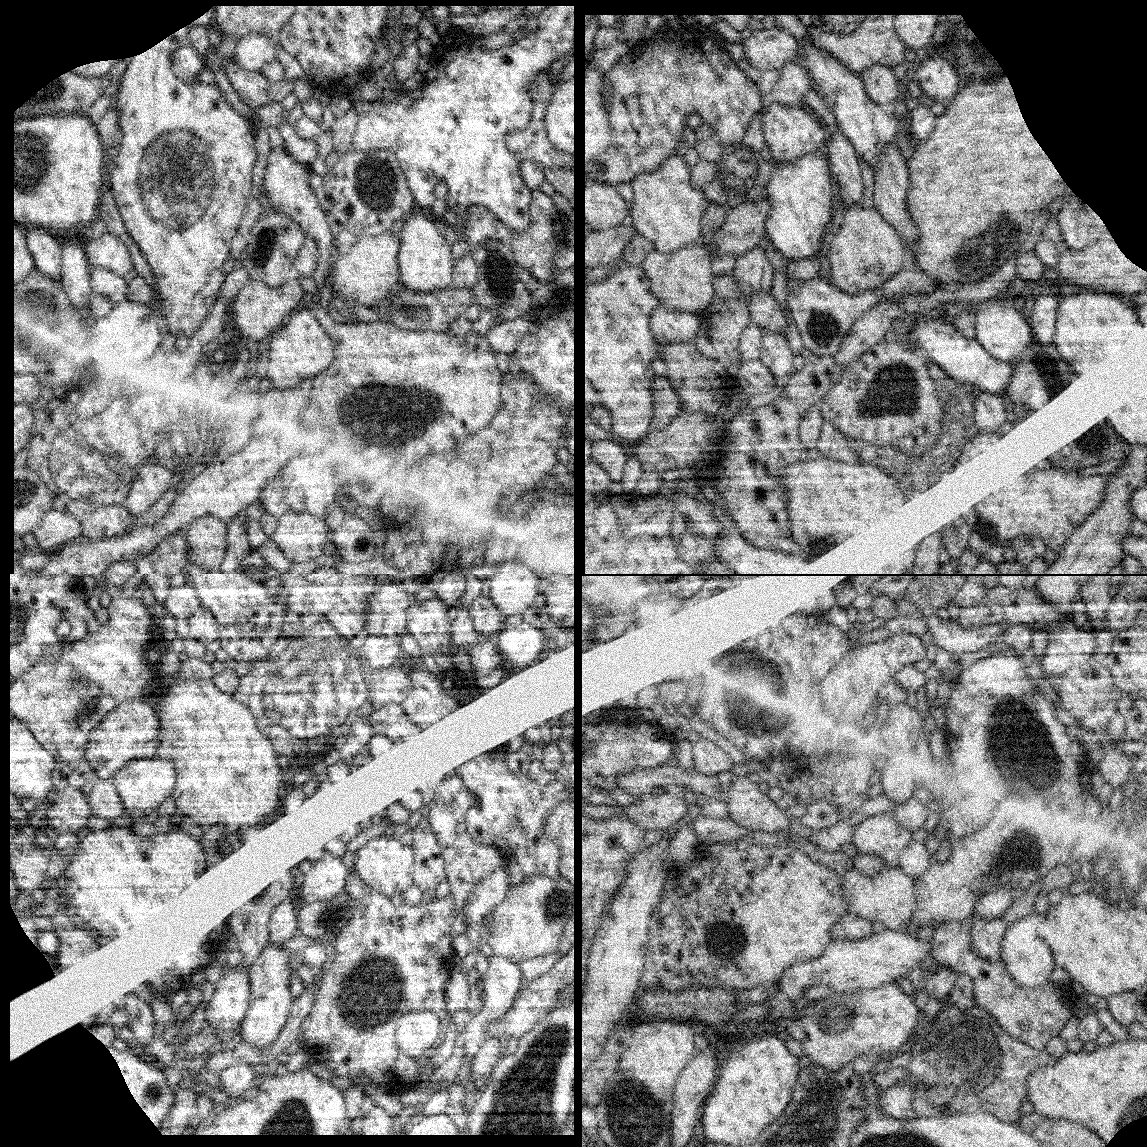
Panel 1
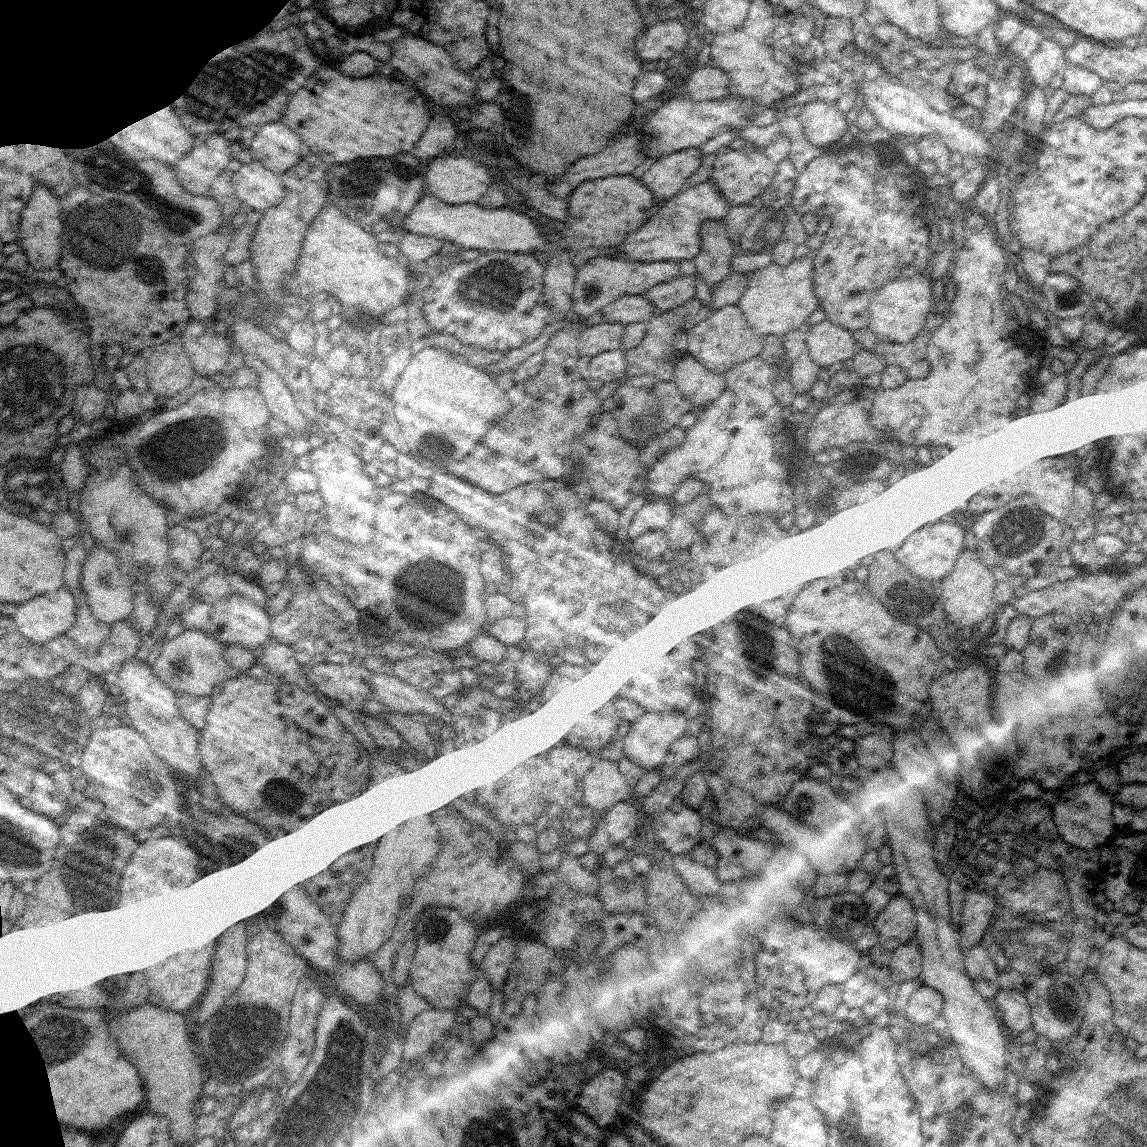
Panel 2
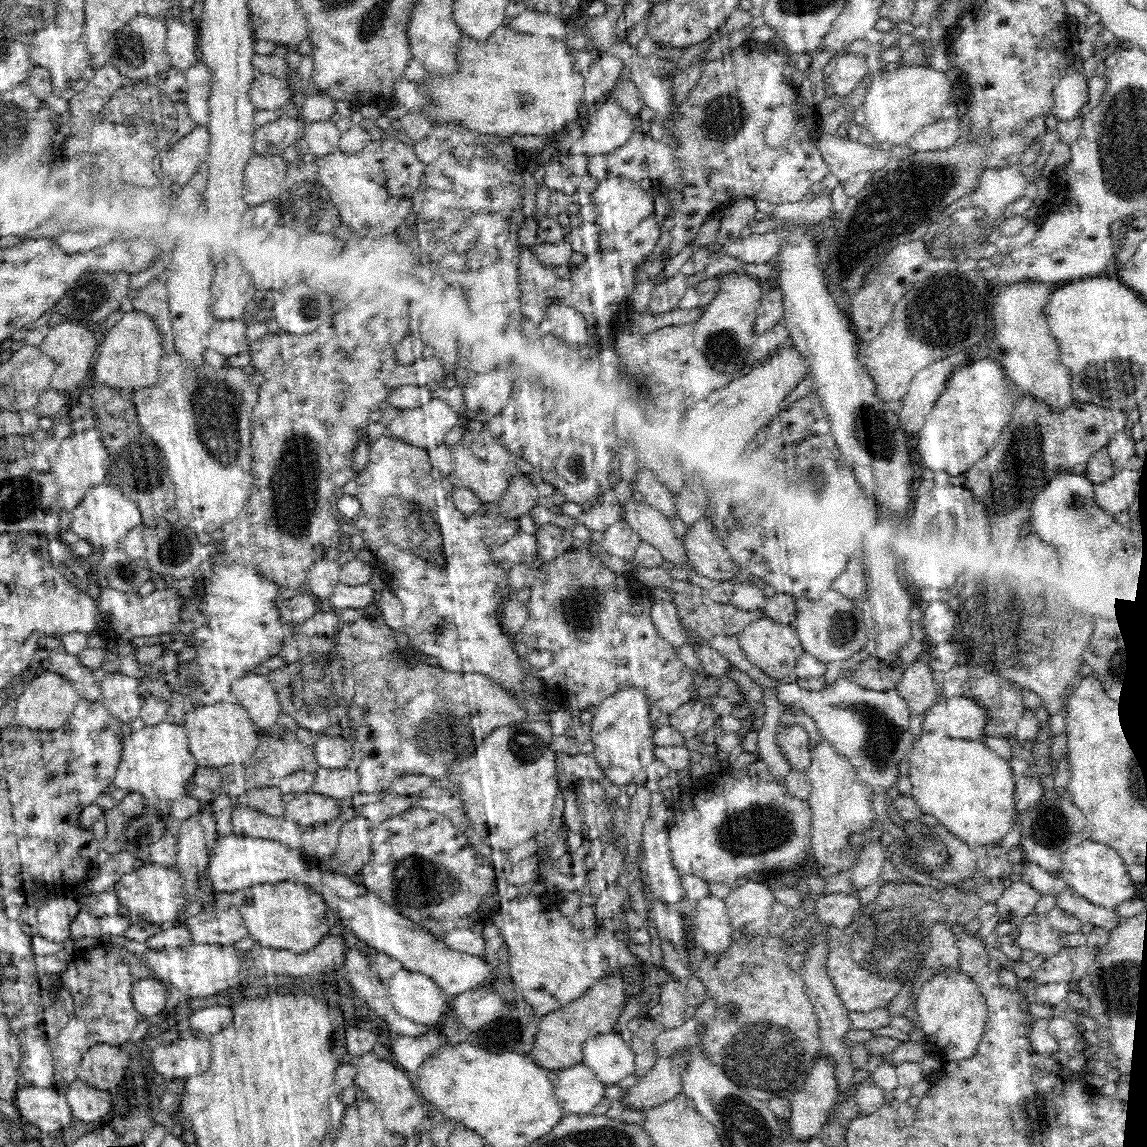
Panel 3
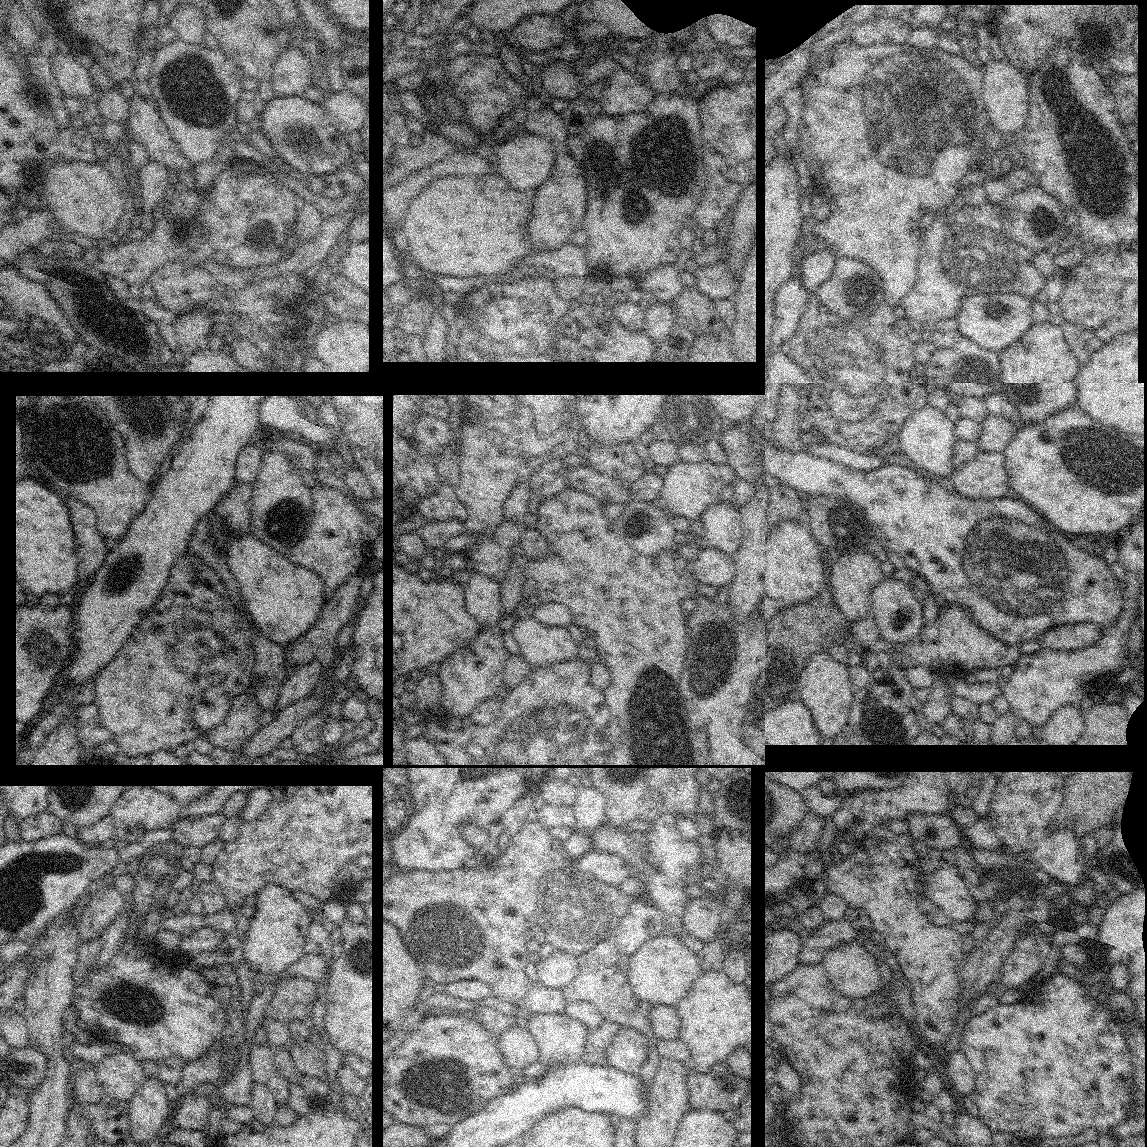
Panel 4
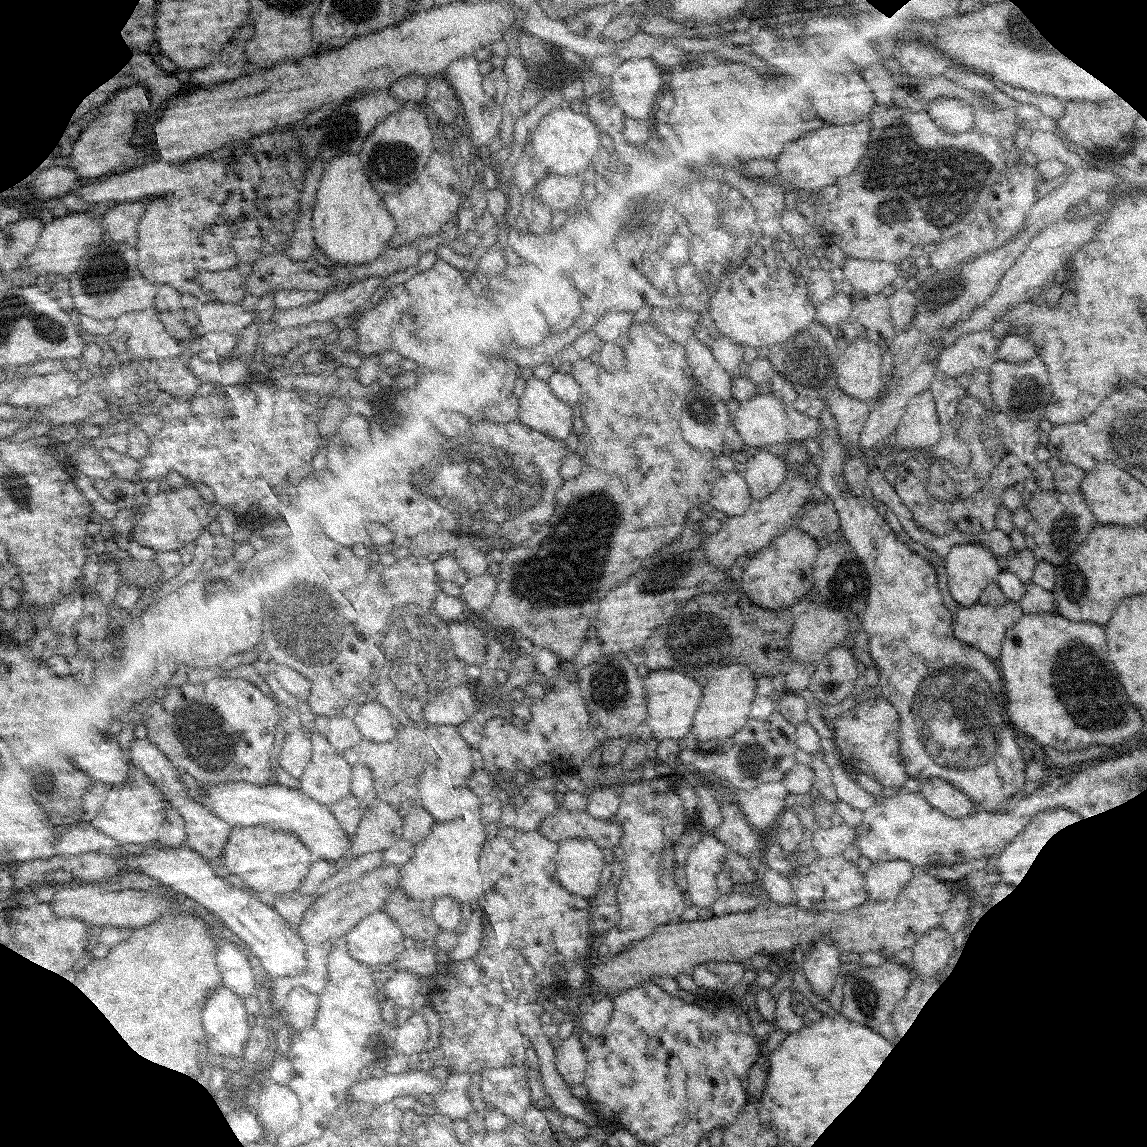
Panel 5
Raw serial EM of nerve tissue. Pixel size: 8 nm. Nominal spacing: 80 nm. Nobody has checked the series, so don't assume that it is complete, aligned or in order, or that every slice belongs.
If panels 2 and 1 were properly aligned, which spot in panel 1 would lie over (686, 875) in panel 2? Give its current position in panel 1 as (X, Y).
(398, 655)

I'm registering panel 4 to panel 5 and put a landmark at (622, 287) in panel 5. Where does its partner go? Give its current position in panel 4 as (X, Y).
(497, 478)

